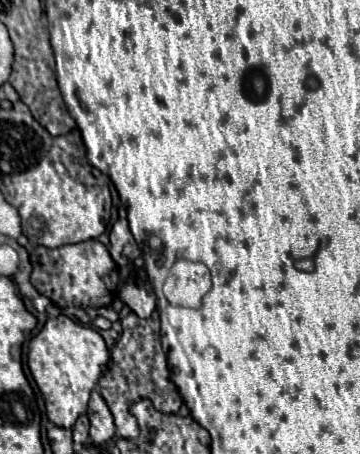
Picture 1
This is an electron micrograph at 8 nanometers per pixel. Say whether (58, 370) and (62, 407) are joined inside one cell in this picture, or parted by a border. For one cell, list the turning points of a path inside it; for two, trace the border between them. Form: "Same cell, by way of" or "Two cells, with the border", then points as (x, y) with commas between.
Same cell, by way of (55, 388)

